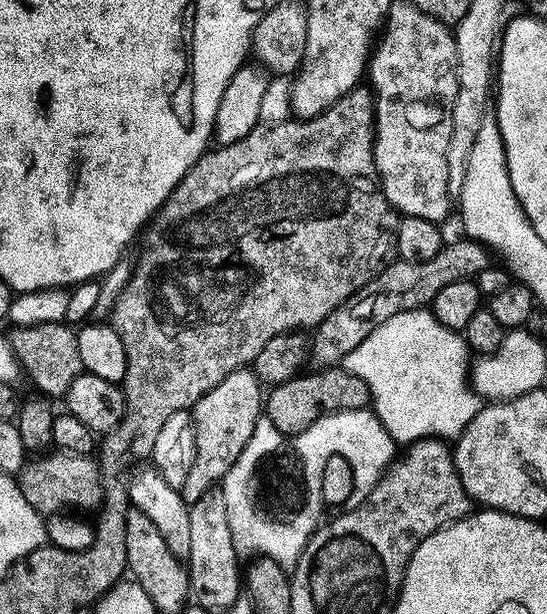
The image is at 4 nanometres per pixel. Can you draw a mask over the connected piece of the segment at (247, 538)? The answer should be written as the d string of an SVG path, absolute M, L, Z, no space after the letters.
M369 409L322 417L313 427L307 428L302 435L294 439L277 431L271 420L266 417L260 418L241 458L230 469L221 486L229 512L229 527L233 531L235 550L240 555L255 552L260 558L275 561L281 568L294 571L309 539L324 520L322 511L325 511L325 506L321 495L321 477L325 473L325 464L329 459L345 458L353 469L354 491L352 498L343 506L344 512L349 512L359 509L371 497L383 474L396 458L395 450L397 450L396 442L382 425L377 414Z

